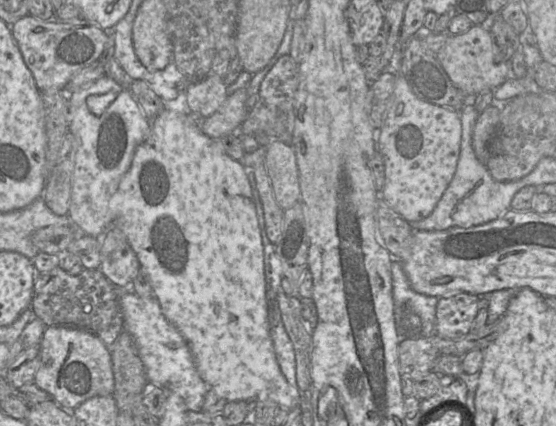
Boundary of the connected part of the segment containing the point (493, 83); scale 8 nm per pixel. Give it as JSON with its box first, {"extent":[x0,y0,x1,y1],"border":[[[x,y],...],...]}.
{"extent":[437,25,510,96],"border":[[[472,25],[466,32],[450,35],[437,59],[453,84],[466,96],[476,96],[483,90],[495,90],[510,76],[509,61],[504,59],[493,42],[489,31],[480,25]]]}

